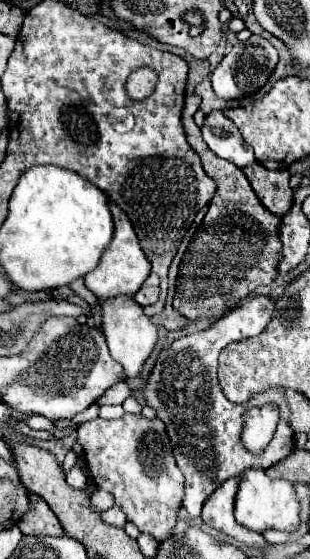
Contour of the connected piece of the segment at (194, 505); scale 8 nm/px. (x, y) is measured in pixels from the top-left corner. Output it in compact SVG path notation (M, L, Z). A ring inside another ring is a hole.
M256 295L242 301L236 309L222 315L216 323L212 323L204 331L196 331L176 339L170 347L162 349L154 369L144 385L140 385L140 393L144 395L146 405L156 411L156 417L166 425L166 433L170 437L176 465L186 477L186 495L184 507L192 517L200 517L204 501L214 493L222 481L230 477L242 475L246 467L262 467L268 469L288 457L294 449L294 431L290 427L290 407L282 387L272 387L250 401L236 407L236 403L228 401L218 385L218 355L222 351L222 335L238 335L238 333L260 333L268 321L272 319L276 299L268 295ZM274 401L280 407L280 421L274 433L274 439L268 443L260 459L250 459L250 453L240 443L242 431L242 415L250 407Z

